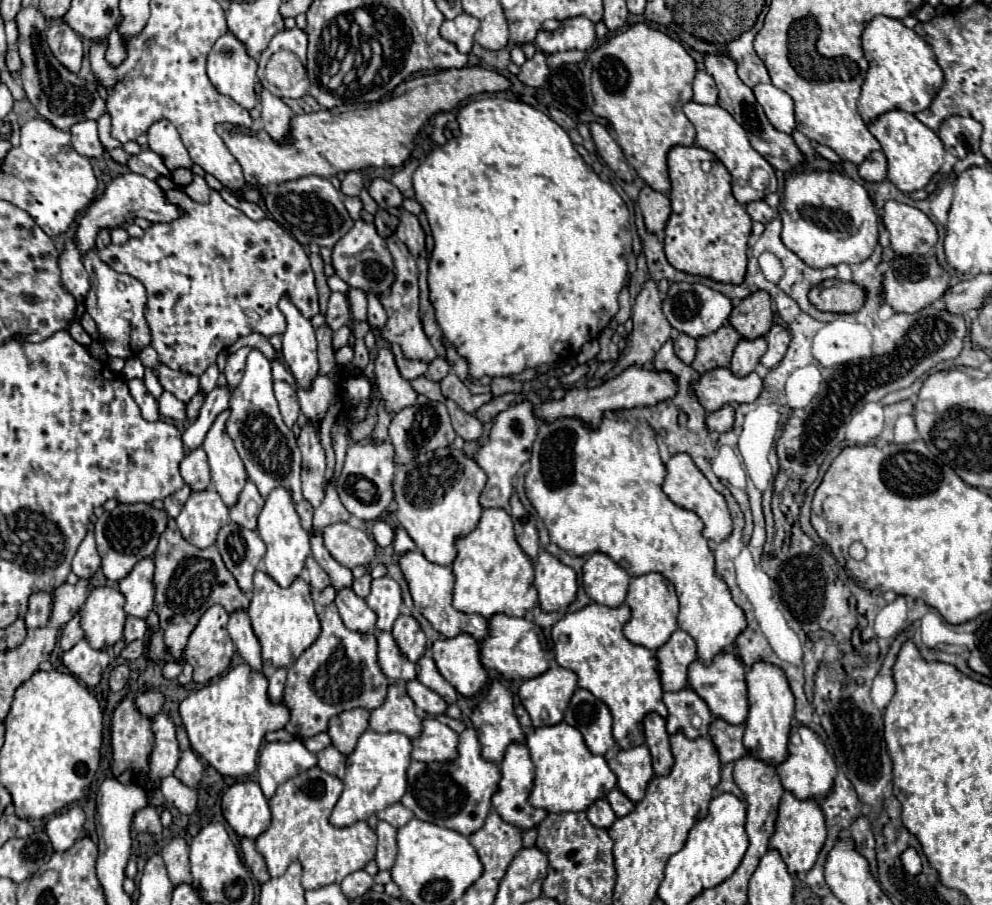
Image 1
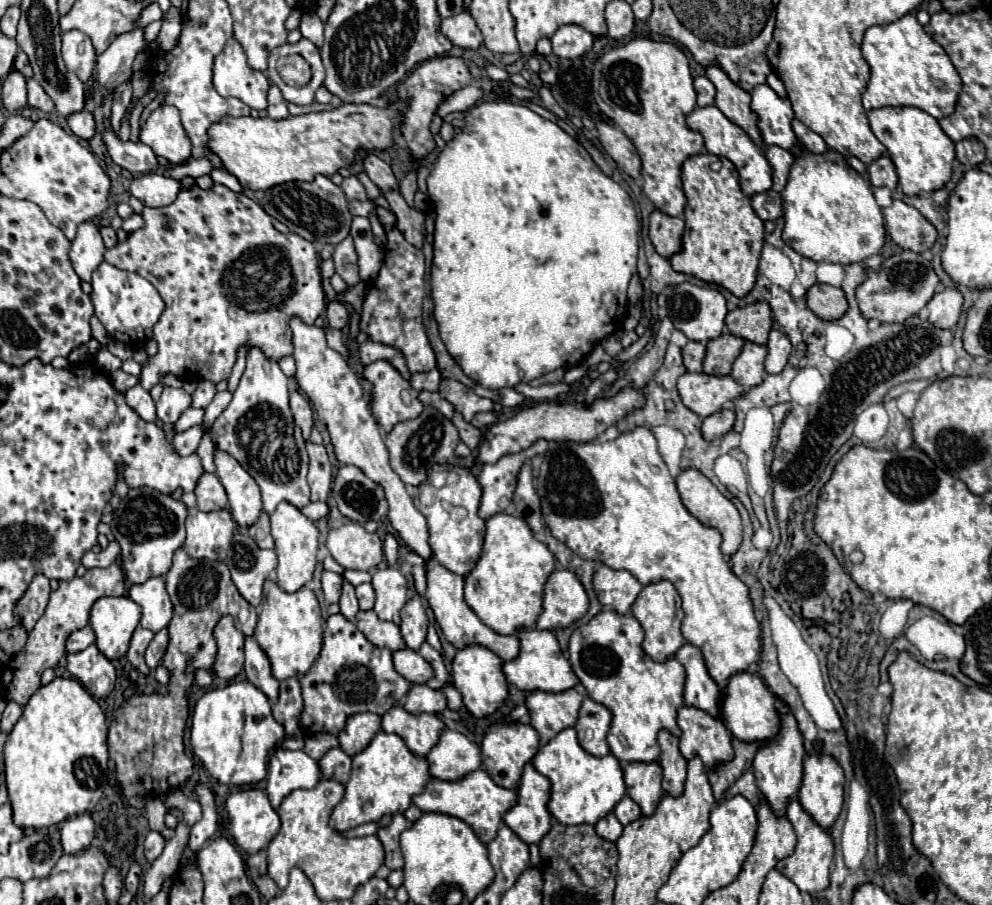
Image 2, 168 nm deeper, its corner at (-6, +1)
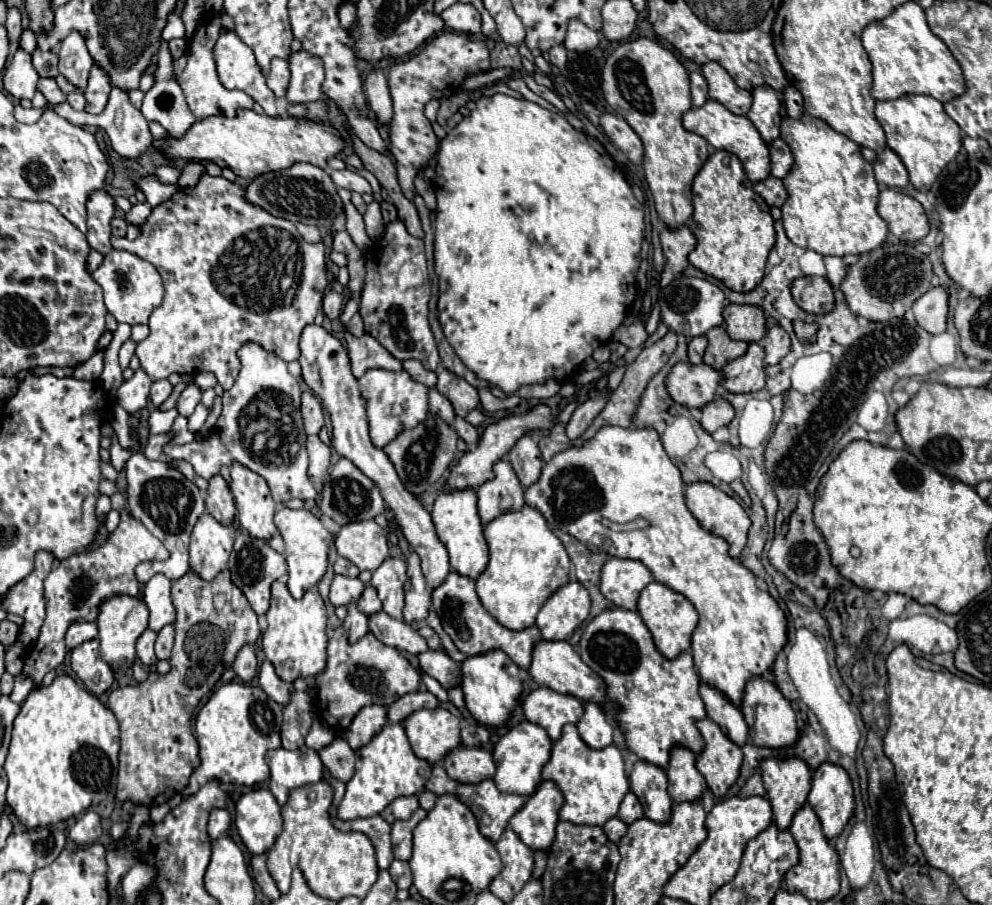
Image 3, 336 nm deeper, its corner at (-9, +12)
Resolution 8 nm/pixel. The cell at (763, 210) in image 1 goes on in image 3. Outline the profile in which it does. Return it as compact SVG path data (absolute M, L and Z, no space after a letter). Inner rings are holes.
M769 175L767 179L755 183L753 189L755 189L755 193L759 193L759 195L767 201L767 205L771 205L771 207L773 207L773 205L781 207L781 205L787 201L787 191L785 191L785 187L783 187L783 181L777 179L777 177L773 177L773 175Z

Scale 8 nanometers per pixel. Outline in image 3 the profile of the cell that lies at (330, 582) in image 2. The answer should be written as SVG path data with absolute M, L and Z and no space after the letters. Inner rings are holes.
M335 575L331 583L331 605L347 605L359 599L359 595L365 591L365 585L361 579L351 579L345 575Z

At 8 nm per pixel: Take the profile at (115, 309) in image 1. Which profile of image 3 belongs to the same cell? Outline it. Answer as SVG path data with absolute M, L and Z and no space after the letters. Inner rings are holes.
M119 249L109 251L103 257L103 263L93 271L93 279L103 287L105 305L119 323L129 323L129 325L147 323L151 311L159 307L163 301L163 281L157 269L129 251L119 251Z

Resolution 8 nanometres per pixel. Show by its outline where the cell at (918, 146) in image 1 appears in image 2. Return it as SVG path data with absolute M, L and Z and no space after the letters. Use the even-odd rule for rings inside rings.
M898 106L898 108L878 108L868 112L868 120L874 136L886 146L898 172L898 186L904 194L926 194L942 188L950 174L954 162L954 142L942 132L938 120L918 108Z

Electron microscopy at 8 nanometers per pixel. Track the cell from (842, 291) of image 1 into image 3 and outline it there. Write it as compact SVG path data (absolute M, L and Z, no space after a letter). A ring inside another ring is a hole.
M799 277L791 283L791 295L795 303L813 315L825 315L833 311L835 297L825 277Z

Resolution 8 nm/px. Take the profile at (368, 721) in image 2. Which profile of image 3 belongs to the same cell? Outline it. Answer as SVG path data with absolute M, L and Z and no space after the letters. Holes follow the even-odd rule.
M367 705L363 707L349 729L345 731L347 743L357 751L359 747L365 747L387 723L387 709L383 705Z

